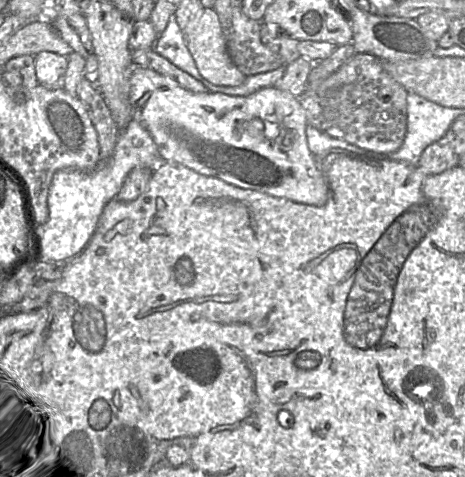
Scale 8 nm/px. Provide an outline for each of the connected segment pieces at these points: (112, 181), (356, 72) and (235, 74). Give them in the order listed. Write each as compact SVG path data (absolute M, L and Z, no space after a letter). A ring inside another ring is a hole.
M136 120L119 132L112 156L93 171L59 170L52 179L48 195L49 217L44 225L39 225L42 263L67 262L78 256L91 240L105 206L116 199L127 175L137 167L154 168L161 160L156 143L151 134Z
M357 52L325 79L316 92L306 89L298 98L306 113L307 125L360 148L377 153L390 153L398 150L405 138L407 95L405 88L385 71L381 59L369 53Z
M203 8L182 31L196 67L206 80L217 86L239 86L244 82L246 75L237 68L228 54L218 15L214 9Z

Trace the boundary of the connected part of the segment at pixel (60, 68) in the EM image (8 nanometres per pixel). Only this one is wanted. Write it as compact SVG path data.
M50 51L34 56L38 84L52 90L63 89L67 70L67 57Z

